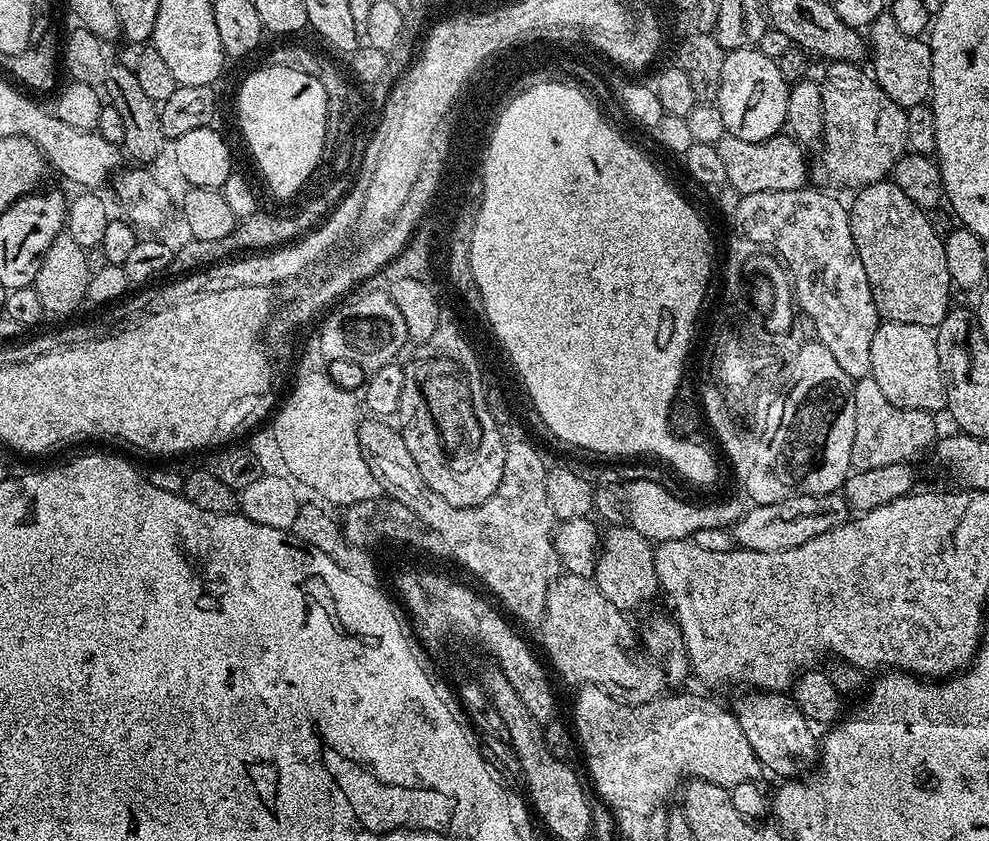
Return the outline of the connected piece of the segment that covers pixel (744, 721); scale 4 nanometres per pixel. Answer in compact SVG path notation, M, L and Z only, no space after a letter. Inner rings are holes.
M748 690L743 693L734 703L734 711L738 718L738 726L742 726L742 734L746 734L746 739L750 742L750 750L760 759L761 765L768 768L780 778L800 778L811 773L818 764L818 736L812 733L813 725L804 716L800 707L797 706L791 695L784 692L761 692L759 690Z

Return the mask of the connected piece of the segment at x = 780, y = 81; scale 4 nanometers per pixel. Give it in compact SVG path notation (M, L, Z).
M759 47L731 49L722 62L722 82L714 101L722 114L725 133L746 142L762 142L777 135L785 127L789 87L776 61L766 58Z

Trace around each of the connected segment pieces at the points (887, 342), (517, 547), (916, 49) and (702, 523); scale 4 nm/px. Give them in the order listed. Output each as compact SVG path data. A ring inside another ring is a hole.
M883 321L876 327L874 342L870 342L870 366L874 382L878 382L882 394L886 394L894 406L926 410L933 414L945 411L948 388L938 362L938 346L933 329L906 322Z
M368 418L357 430L362 457L381 489L408 506L433 531L435 539L448 547L449 554L470 575L477 576L518 619L539 625L544 619L548 588L561 575L562 565L552 541L558 521L546 499L548 468L535 446L524 440L511 441L504 450L498 490L478 506L459 508L430 490L399 431L388 424L380 418Z
M883 14L866 28L870 49L870 75L890 102L908 109L925 103L932 95L932 48L918 36L907 36L898 30L891 14Z
M656 480L627 481L626 487L627 523L634 530L638 530L638 534L653 542L687 540L698 530L728 528L742 515L742 508L732 500L724 500L721 504L691 504L690 501L675 496L670 489L663 488Z

